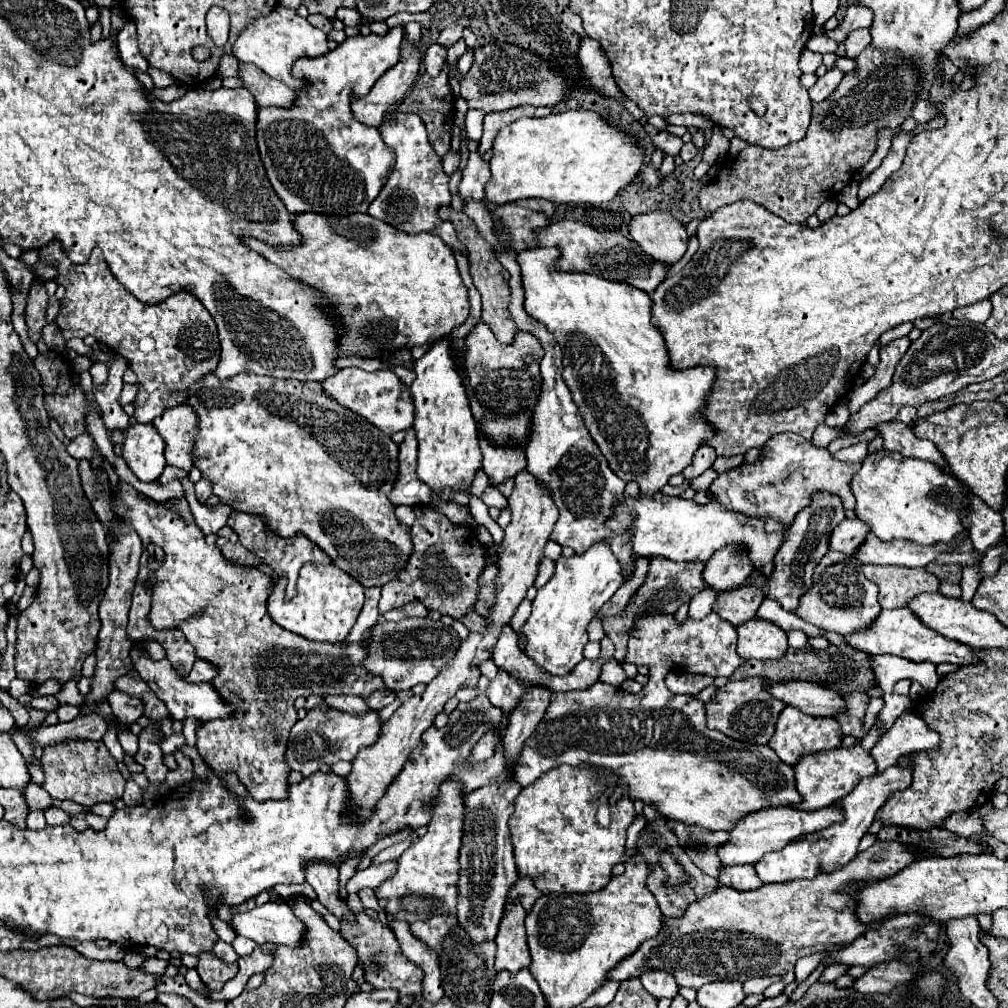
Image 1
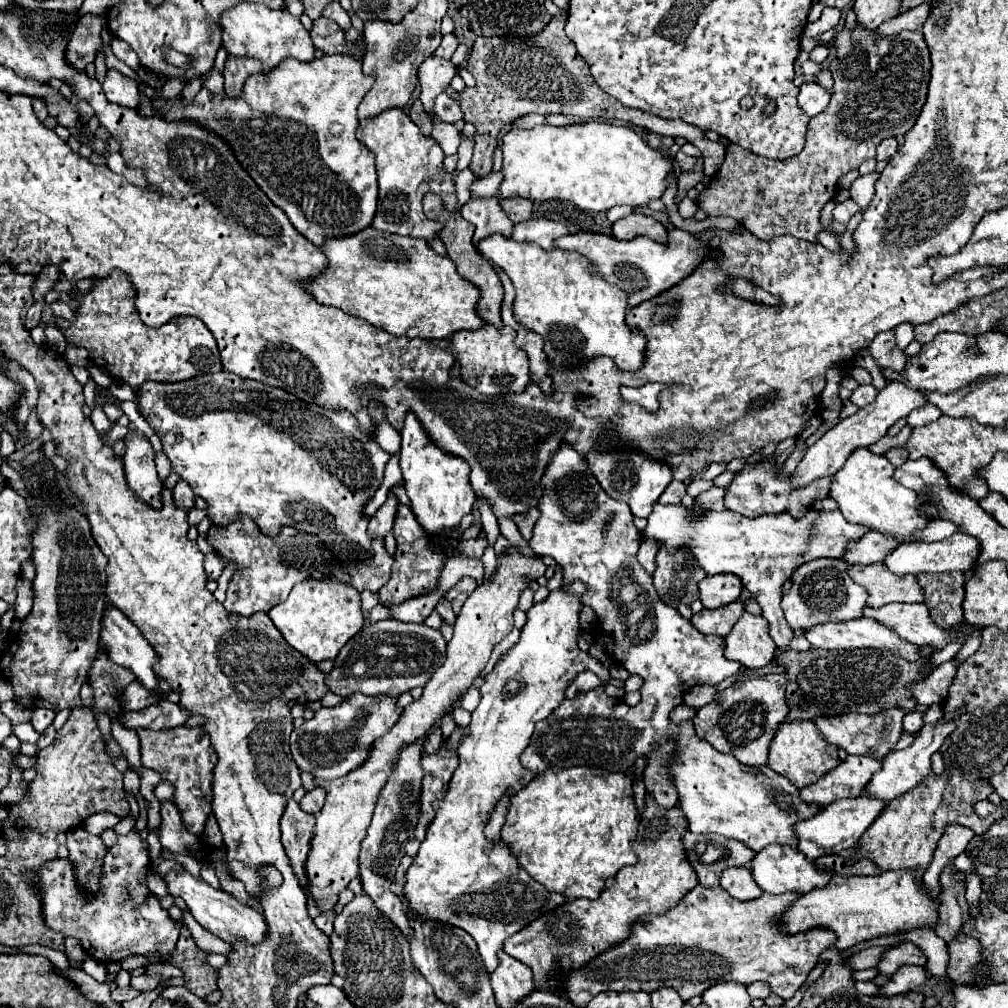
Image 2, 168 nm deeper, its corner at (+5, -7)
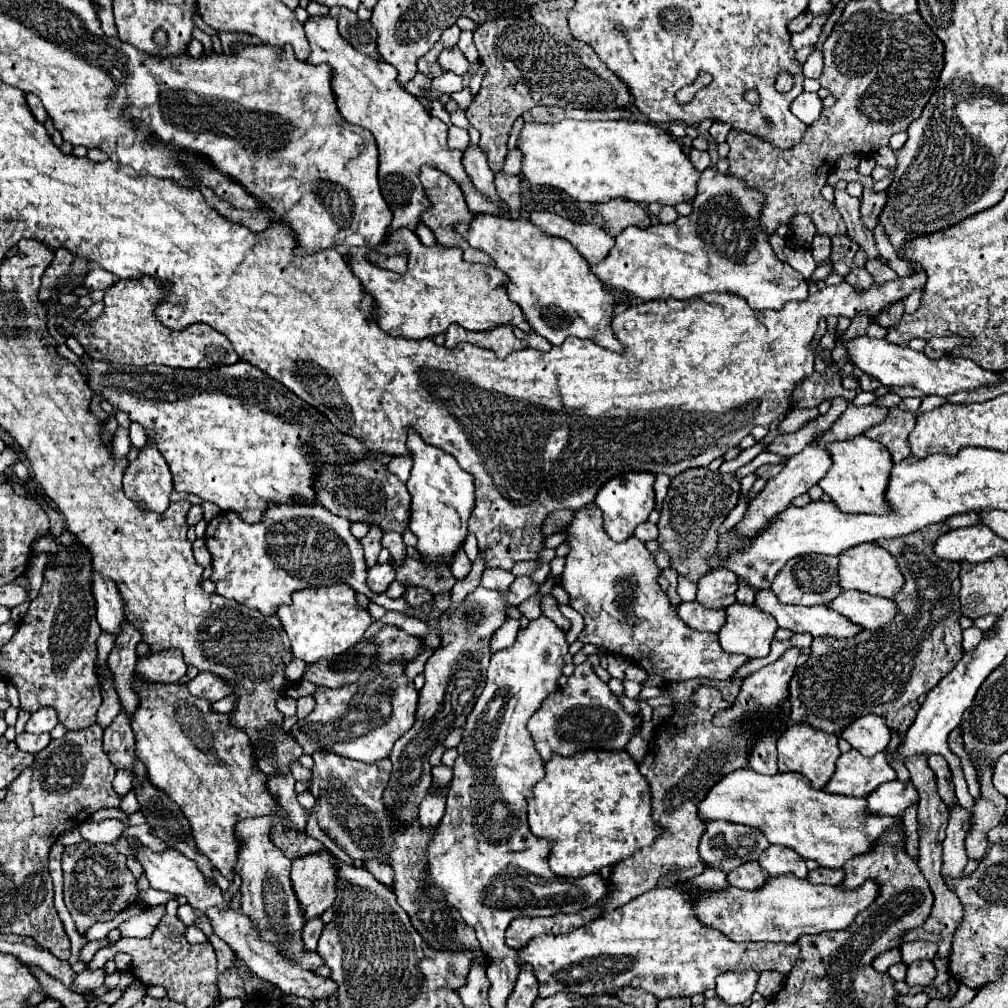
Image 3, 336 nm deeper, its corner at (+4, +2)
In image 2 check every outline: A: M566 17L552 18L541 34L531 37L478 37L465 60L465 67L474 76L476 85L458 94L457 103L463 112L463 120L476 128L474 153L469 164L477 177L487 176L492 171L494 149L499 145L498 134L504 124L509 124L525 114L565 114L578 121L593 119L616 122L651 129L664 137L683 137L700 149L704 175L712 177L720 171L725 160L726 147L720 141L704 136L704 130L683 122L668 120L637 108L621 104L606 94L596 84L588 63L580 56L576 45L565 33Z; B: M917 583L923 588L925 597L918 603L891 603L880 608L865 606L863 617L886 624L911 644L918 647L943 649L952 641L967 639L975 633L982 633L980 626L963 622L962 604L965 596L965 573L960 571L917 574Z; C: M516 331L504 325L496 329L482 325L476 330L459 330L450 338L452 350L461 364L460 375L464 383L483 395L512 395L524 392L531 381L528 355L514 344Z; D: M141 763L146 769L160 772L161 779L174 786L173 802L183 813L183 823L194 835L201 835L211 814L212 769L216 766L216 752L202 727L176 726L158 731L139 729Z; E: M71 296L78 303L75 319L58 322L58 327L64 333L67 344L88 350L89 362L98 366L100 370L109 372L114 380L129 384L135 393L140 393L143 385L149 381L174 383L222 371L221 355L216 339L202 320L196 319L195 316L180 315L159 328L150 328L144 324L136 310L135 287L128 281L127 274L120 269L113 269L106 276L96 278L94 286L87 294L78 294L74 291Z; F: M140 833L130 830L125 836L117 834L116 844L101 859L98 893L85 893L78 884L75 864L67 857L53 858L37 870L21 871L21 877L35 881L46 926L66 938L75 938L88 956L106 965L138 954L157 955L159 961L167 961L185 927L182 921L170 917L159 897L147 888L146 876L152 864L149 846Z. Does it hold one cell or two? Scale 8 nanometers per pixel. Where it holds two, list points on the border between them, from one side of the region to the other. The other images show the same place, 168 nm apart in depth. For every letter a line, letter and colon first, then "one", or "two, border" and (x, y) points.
A: one
B: two, border (923, 602), (930, 616), (941, 627), (953, 627), (962, 621)
C: one
D: one
E: one
F: one

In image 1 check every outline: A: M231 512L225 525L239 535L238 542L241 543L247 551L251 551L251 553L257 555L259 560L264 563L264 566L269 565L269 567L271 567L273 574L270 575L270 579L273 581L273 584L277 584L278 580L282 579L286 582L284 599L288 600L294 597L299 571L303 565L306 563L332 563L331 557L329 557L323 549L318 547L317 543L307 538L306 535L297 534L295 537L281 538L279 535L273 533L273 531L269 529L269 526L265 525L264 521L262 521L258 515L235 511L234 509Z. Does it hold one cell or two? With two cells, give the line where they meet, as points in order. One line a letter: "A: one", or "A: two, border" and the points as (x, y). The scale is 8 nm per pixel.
A: one

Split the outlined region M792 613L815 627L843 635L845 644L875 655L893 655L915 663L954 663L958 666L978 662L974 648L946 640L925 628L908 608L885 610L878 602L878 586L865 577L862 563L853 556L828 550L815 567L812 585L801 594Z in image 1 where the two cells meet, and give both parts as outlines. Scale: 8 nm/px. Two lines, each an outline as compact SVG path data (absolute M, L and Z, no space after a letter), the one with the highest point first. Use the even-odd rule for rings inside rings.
M828 550L815 567L812 585L801 594L798 606L792 613L815 627L845 635L866 628L882 611L878 602L878 586L865 577L862 563L853 556Z
M908 608L882 609L877 617L874 618L874 621L870 622L866 628L845 634L843 639L845 639L845 644L856 647L860 651L865 651L871 656L893 655L915 663L929 661L935 664L954 663L958 666L978 662L974 648L962 645L957 641L946 640L939 633L925 628L925 625L922 625L918 617L914 616Z

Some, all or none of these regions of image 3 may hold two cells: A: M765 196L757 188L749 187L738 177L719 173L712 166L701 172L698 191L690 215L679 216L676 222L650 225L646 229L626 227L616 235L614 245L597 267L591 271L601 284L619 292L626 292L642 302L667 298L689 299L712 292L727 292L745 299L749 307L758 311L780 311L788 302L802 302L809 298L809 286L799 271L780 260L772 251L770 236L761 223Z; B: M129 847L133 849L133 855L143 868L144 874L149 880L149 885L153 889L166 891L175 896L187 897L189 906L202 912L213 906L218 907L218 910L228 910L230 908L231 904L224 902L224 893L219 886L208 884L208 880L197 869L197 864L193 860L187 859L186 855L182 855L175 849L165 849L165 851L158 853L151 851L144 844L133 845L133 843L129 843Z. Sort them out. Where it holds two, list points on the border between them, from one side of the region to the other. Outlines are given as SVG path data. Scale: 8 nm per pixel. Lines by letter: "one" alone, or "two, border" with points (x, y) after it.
A: one
B: one

